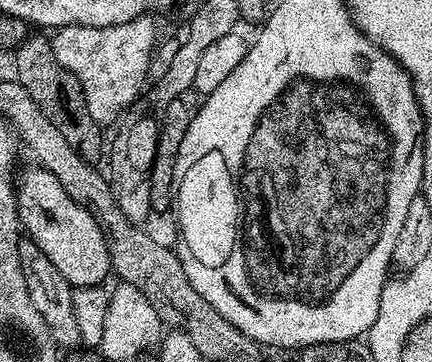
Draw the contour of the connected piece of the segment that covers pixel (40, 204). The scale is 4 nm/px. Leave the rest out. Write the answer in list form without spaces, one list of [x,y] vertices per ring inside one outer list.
[[[38,163],[31,164],[31,166],[31,169],[26,169],[23,173],[21,170],[16,177],[18,219],[25,236],[34,240],[36,247],[40,247],[40,251],[44,251],[44,255],[48,255],[48,259],[52,259],[56,271],[60,271],[60,275],[64,275],[64,279],[68,279],[71,287],[102,285],[105,277],[111,276],[112,270],[104,231],[100,231],[100,223],[96,223],[96,219],[92,219],[92,215],[88,215],[88,211],[84,211],[84,207],[80,207],[80,203],[76,203],[76,199],[72,199],[72,195],[68,195],[68,191],[64,191],[64,187],[60,187],[60,179],[56,179],[56,175],[52,175],[52,171],[42,168]]]

